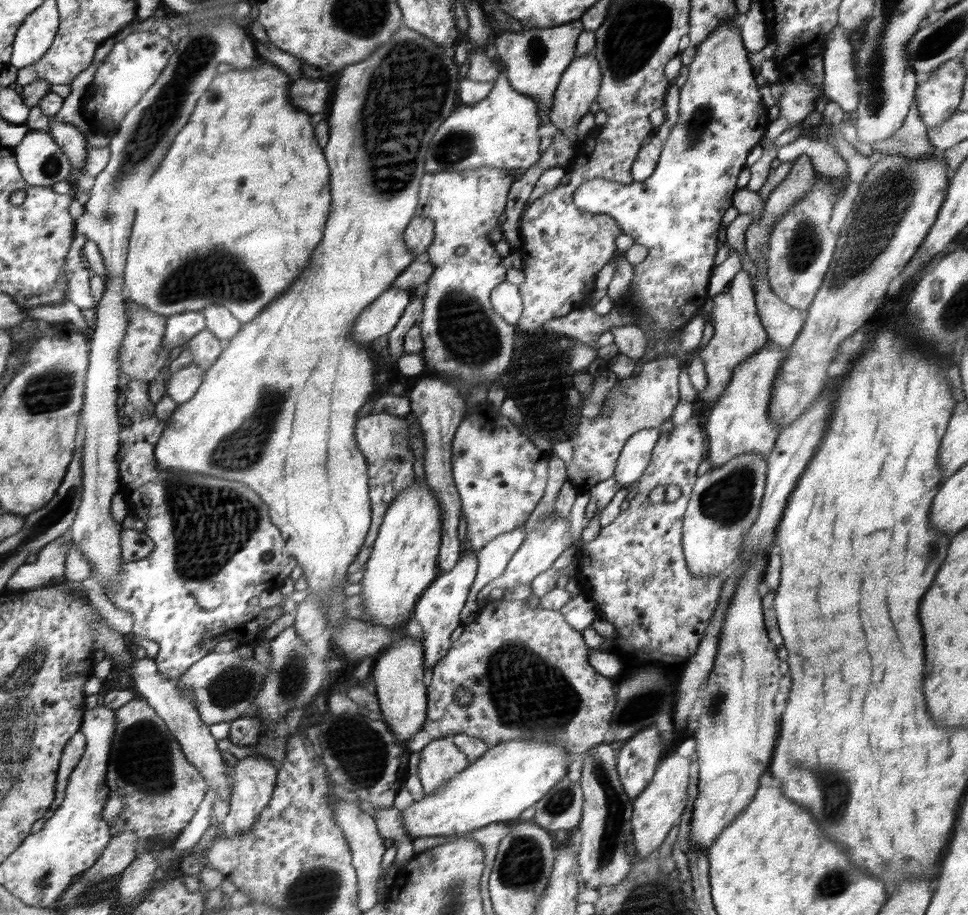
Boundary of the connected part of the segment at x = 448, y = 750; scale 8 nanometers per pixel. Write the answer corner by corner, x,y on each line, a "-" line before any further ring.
447,737
428,743
420,754
417,775
420,777
426,795
433,794
440,785
455,774
462,773
470,764
467,754

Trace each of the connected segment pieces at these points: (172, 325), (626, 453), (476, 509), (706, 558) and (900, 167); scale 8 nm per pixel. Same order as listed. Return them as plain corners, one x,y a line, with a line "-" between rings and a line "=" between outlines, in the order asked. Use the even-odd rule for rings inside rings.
188,310
169,318
167,336
163,348
188,347
189,342
203,330
208,329
205,311
=
644,429
628,439
615,468
614,477
618,483
618,491
640,481
650,463
652,450
660,436
661,432
658,429
=
491,402
465,408
464,421
451,442
451,471
461,499
461,512
466,518
466,538
477,553
497,536
528,520
530,512
544,496
551,454
538,450
536,444
530,442
530,436
512,424
-
486,416
495,422
488,424
=
758,453
738,455
699,476
683,516
681,538
685,562
692,574
716,576
733,568
751,526
762,511
766,478
767,456
=
883,154
881,159
872,165
859,186
859,193
852,203
840,231
837,252
827,273
821,289
816,293
815,301
807,311
804,326
792,346
788,348
788,358
784,359
775,378
775,395
771,398
770,416
772,423
780,424
784,429
796,419
800,419
806,408
813,404
826,382
826,366
836,356
836,348
849,336
856,333
876,310
874,300
882,300
886,288
904,270
908,261
928,234
930,227
938,221
950,178
947,177
947,162
935,154
922,158
907,158
901,154

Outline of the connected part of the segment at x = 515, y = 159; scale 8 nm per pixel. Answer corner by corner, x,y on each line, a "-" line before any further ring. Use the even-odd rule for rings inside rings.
497,53
489,58
498,65
500,72
494,87
484,100
473,105
462,104
440,125
434,138
436,142
432,142
432,152
428,152
426,158
426,173
462,172
483,166
521,172
532,168
541,160
539,104
512,87

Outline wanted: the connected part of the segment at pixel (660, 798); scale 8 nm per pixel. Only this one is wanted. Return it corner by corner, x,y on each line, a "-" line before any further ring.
670,746
664,760
657,769
655,777
650,784
635,800
635,814
632,817
632,836
634,836
634,848
638,856
648,856
655,852
666,840
668,832
672,830
674,822
683,816
686,806
686,786
688,786
688,766
690,757
680,758
676,756
676,747

